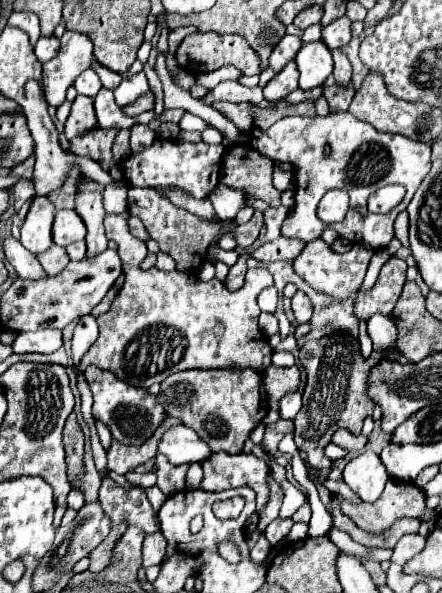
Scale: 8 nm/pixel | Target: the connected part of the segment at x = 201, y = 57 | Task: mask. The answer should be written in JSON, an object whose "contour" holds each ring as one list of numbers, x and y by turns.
{"contour":[[194,33,194,35,188,35,178,51,176,51,176,59,178,59,178,65,180,69,196,75,196,73,208,73,212,69,220,69,224,65,234,65,236,69,240,69,246,77,250,75,258,75,260,73,260,65,258,65,258,57,256,57,256,51,248,45,248,41,244,41,244,37,240,35,220,35,220,33]]}

